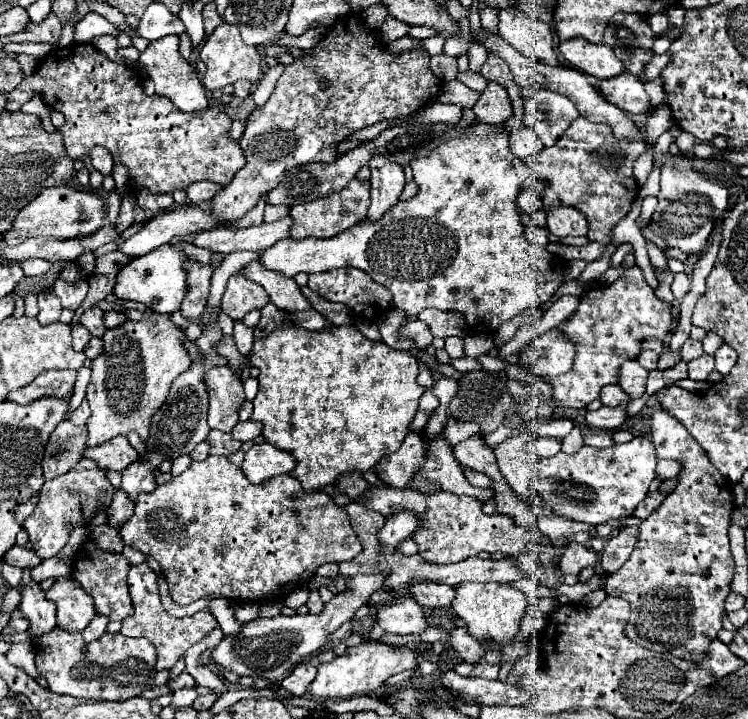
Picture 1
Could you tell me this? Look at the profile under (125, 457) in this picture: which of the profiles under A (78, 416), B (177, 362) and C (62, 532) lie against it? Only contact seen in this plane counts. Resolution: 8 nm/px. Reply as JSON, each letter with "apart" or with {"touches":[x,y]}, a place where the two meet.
{"A":"apart","B":{"touches":[105,442]},"C":{"touches":[95,462]}}

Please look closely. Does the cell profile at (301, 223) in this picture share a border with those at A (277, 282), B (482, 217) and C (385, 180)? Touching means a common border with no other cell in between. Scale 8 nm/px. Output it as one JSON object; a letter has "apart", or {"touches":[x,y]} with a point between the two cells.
{"A":"apart","B":{"touches":[326,238]},"C":{"touches":[369,199]}}

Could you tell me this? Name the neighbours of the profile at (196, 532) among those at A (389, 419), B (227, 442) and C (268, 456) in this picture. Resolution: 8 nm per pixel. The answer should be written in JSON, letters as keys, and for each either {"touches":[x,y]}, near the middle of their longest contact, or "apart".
{"A":{"touches":[301,486]},"B":{"touches":[218,455]},"C":{"touches":[262,480]}}

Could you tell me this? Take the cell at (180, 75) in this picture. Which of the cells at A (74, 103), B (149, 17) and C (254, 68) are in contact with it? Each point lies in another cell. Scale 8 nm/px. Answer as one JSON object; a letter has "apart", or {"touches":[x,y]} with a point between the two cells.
{"A":{"touches":[180,108]},"B":{"touches":[164,36]},"C":{"touches":[203,85]}}

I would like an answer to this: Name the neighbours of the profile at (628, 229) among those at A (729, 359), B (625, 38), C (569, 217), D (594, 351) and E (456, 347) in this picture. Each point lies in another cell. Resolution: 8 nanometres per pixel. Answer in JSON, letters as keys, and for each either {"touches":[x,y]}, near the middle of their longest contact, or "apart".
{"A":"apart","B":"apart","C":"apart","D":{"touches":[644,277]},"E":"apart"}

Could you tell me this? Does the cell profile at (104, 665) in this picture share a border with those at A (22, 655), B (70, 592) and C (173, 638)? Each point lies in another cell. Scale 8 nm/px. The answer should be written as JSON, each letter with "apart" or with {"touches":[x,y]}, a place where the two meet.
{"A":{"touches":[35,661]},"B":{"touches":[67,631]},"C":{"touches":[148,641]}}

